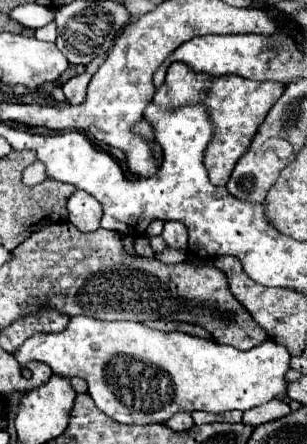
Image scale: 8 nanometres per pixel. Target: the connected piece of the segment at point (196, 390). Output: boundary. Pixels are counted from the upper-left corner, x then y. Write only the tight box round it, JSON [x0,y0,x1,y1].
[17,316,291,426]

